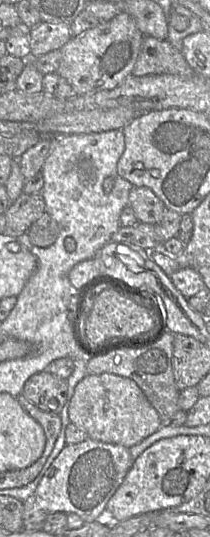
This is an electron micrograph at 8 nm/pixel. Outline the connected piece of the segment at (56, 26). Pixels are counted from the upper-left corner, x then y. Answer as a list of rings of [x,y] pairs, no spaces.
[[[40,22],[28,31],[32,57],[59,50],[72,37],[68,23]]]

